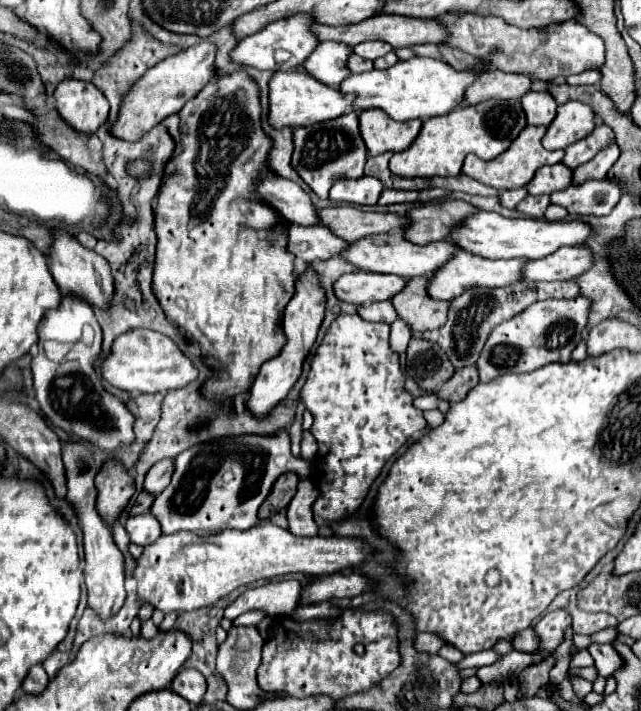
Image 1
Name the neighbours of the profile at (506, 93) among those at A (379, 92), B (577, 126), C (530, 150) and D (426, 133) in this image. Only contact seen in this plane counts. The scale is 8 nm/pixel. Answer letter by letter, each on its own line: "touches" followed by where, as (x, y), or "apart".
A: touches (469, 85)
B: apart
C: apart
D: touches (490, 99)

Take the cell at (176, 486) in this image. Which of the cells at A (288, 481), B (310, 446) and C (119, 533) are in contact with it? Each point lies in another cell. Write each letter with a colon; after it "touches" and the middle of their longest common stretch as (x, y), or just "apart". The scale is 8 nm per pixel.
A: touches (272, 488)
B: touches (306, 459)
C: apart

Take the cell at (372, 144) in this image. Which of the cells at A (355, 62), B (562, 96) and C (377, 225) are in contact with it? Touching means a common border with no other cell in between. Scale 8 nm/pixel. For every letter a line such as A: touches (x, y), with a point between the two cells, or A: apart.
A: apart
B: apart
C: apart

